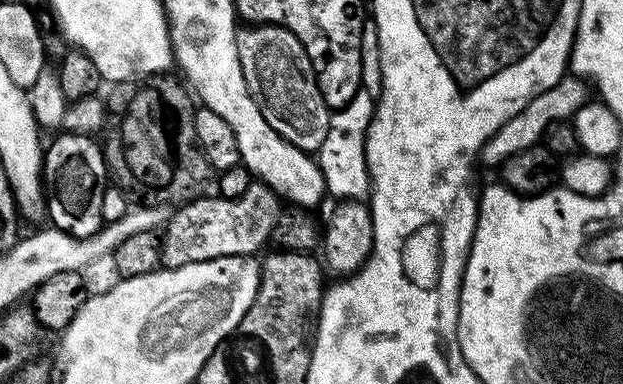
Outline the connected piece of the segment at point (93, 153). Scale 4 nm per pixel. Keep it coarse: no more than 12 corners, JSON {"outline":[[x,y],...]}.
{"outline":[[60,131],[43,150],[48,217],[71,237],[105,224],[101,142]]}

